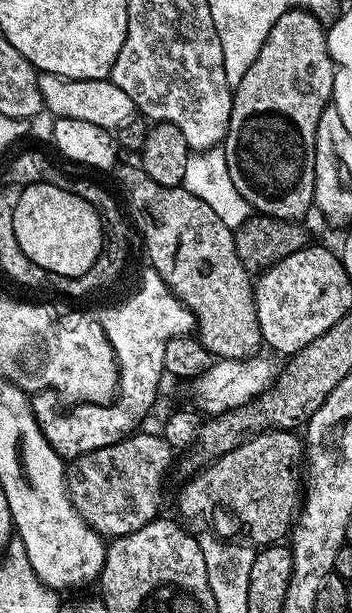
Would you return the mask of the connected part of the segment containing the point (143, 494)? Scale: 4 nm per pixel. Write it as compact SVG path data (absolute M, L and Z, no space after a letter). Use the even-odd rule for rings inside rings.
M132 433L120 442L109 444L105 448L97 448L70 463L67 474L67 493L71 495L71 505L75 506L79 515L87 525L102 534L104 539L120 538L126 534L145 528L145 524L155 521L159 510L159 493L163 490L163 481L167 478L167 469L171 466L173 451L171 445L158 433Z

